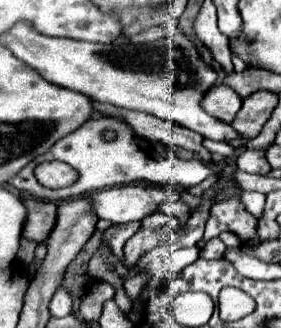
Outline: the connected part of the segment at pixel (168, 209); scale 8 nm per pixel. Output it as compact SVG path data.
M165 202L165 204L161 204L159 210L161 210L165 216L175 216L175 218L179 218L181 224L189 218L189 208L187 208L187 204L183 204L183 202Z

